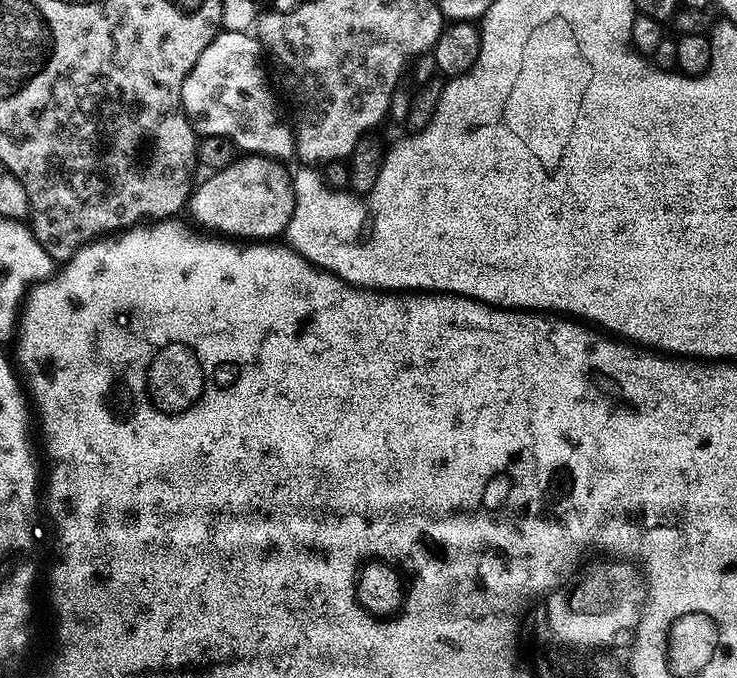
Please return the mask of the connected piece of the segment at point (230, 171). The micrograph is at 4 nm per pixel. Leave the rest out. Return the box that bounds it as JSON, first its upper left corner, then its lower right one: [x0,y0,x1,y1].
[186,155,294,242]

